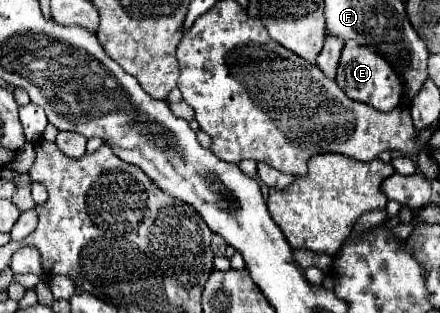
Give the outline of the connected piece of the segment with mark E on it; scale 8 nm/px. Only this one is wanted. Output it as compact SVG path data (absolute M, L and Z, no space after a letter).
M359 44L343 46L343 56L339 60L335 82L351 100L365 102L365 104L373 106L375 110L387 112L401 104L401 96L403 96L401 80L397 80L393 68L389 68L389 64L385 64L385 58L377 56L375 52L369 52L369 48L361 48Z

